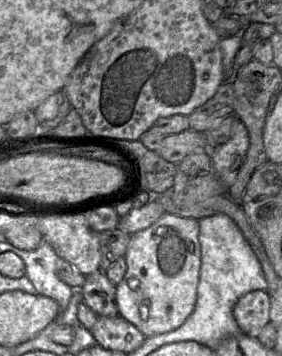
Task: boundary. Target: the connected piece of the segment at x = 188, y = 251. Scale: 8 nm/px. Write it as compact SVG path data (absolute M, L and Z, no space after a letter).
M165 213L149 228L131 235L125 253L127 271L116 286L118 313L146 337L179 328L194 311L201 268L199 220Z

